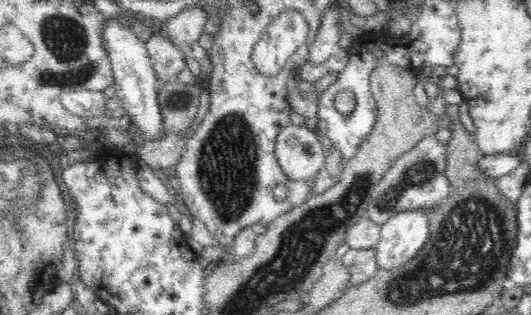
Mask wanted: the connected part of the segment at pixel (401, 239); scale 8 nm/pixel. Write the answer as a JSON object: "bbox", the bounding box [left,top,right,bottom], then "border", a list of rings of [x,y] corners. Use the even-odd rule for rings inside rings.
{"bbox":[375,209,429,269],"border":[[[419,209],[397,212],[380,226],[380,232],[381,237],[375,247],[377,266],[383,269],[394,269],[410,261],[429,239],[429,211]]]}

